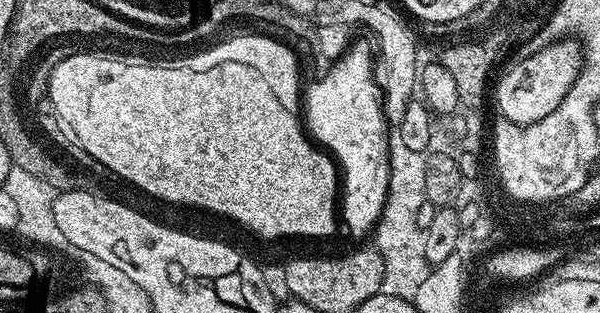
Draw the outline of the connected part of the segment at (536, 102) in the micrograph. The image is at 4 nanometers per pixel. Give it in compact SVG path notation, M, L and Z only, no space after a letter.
M562 38L548 48L530 56L521 56L518 64L513 64L501 76L497 84L497 108L504 119L522 126L547 118L559 102L563 102L567 90L571 90L578 72L582 68L583 49L571 38Z

